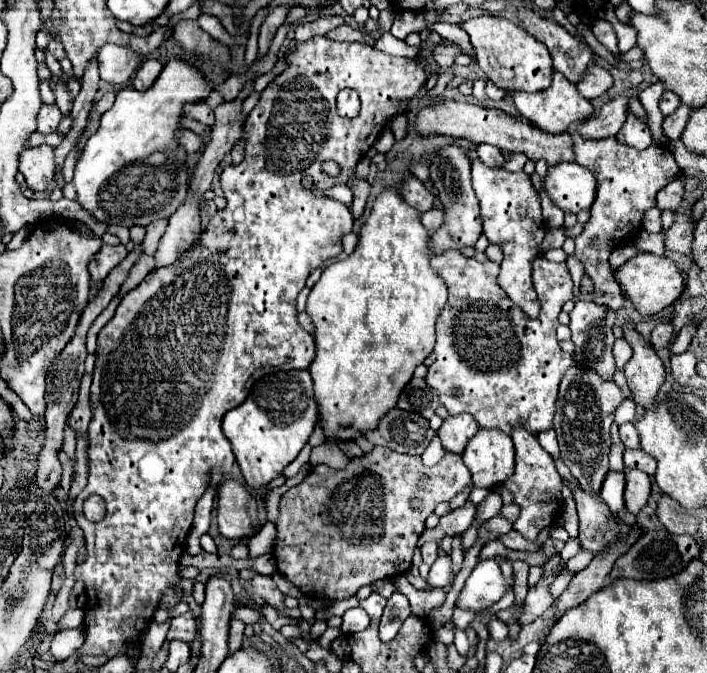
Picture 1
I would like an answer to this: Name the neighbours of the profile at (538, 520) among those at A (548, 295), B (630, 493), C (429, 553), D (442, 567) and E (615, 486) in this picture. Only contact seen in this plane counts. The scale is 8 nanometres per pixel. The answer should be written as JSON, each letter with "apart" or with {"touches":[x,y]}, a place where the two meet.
{"A":{"touches":[524,427]},"B":"apart","C":"apart","D":"apart","E":"apart"}

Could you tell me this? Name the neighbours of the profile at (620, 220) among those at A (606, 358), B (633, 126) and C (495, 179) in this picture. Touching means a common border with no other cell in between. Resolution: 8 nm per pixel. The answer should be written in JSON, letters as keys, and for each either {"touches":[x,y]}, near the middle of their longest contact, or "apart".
{"A":{"touches":[598,303]},"B":{"touches":[631,145]},"C":"apart"}

